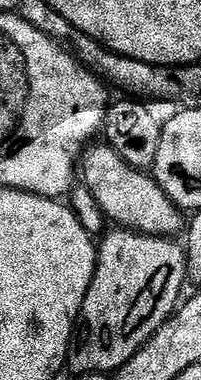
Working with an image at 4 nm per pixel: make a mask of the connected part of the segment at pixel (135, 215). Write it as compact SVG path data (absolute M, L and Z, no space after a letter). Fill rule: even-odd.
M95 143L88 148L81 161L81 181L87 184L99 209L116 226L144 233L146 237L175 239L184 232L185 213L174 205L165 191L156 183L154 176L138 169L131 169L106 143Z

